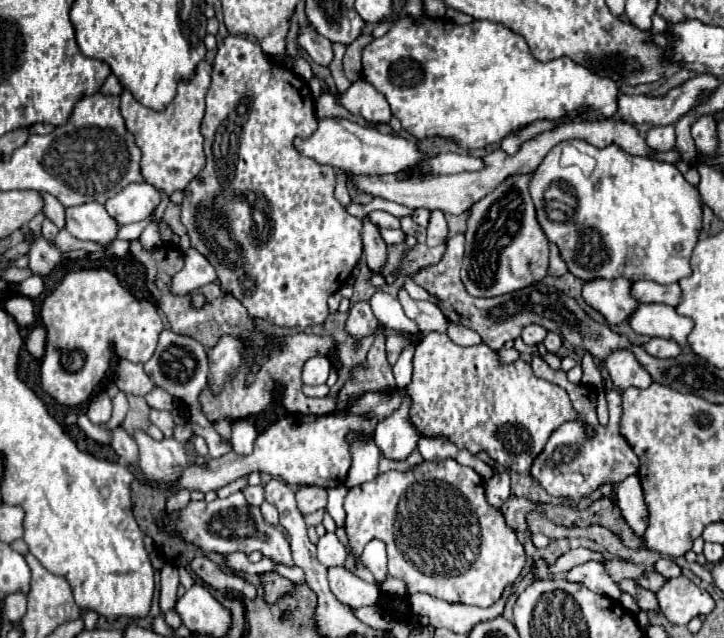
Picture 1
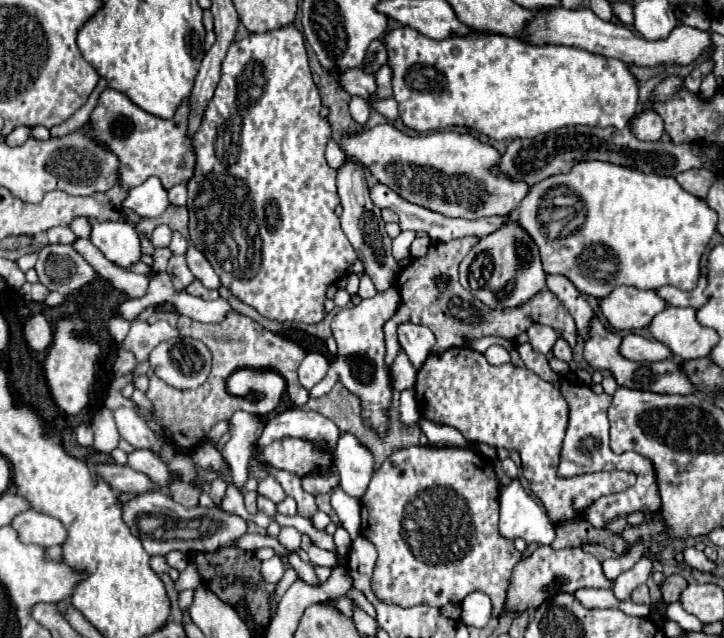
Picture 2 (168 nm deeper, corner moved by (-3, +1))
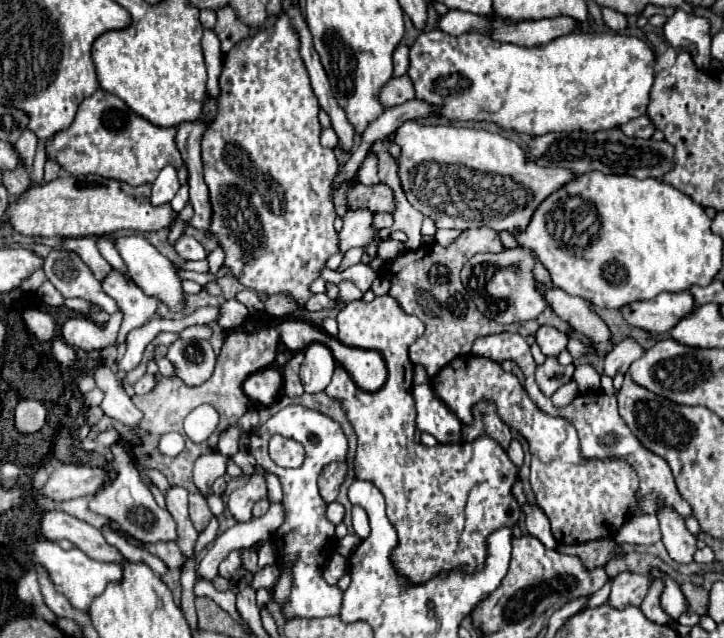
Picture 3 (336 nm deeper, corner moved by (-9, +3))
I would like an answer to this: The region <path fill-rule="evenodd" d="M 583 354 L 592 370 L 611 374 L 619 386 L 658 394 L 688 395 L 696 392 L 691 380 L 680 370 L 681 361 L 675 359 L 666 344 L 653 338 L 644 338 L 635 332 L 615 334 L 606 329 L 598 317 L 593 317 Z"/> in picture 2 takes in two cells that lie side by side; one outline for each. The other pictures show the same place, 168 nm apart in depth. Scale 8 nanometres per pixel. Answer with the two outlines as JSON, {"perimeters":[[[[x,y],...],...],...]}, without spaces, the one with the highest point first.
{"perimeters":[[[[593,317],[592,325],[589,327],[589,340],[585,341],[583,351],[584,359],[586,359],[592,370],[599,370],[606,374],[611,374],[616,378],[616,382],[619,386],[633,390],[681,395],[696,392],[691,380],[688,380],[687,376],[680,370],[681,361],[677,361],[675,357],[658,362],[636,362],[634,360],[627,360],[620,354],[621,340],[623,340],[622,334],[610,332],[610,330],[606,329],[600,322],[598,317]]],[[[626,332],[622,337],[620,354],[627,360],[658,362],[674,357],[672,350],[666,344],[653,338],[644,338],[635,332]]]]}

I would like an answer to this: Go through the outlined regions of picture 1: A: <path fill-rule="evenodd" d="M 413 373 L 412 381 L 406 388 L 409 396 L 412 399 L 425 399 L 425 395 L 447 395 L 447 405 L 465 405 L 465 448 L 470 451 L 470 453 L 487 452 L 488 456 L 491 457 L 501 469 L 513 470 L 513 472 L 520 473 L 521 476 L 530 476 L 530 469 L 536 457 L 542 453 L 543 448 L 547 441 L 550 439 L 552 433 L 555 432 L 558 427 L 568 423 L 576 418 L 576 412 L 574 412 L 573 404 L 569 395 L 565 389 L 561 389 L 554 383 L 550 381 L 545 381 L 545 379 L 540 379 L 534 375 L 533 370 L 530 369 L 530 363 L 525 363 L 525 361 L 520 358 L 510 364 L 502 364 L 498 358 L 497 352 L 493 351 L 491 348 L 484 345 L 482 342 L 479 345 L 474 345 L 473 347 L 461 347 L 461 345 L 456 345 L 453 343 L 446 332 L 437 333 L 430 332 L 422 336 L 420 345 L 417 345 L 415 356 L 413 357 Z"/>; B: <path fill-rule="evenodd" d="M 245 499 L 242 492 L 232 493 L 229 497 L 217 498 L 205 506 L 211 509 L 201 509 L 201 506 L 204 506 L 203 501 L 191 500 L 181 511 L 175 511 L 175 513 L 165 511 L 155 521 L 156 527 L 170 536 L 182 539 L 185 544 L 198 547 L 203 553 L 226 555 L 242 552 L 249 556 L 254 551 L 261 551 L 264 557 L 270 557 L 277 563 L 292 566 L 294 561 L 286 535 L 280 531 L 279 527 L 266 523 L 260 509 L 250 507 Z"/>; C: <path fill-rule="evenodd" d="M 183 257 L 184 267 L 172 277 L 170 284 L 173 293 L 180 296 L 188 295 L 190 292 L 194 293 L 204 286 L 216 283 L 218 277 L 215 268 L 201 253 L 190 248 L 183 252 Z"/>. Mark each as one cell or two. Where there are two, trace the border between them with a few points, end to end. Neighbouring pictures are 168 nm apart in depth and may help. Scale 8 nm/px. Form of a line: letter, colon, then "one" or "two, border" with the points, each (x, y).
A: one
B: one
C: one

